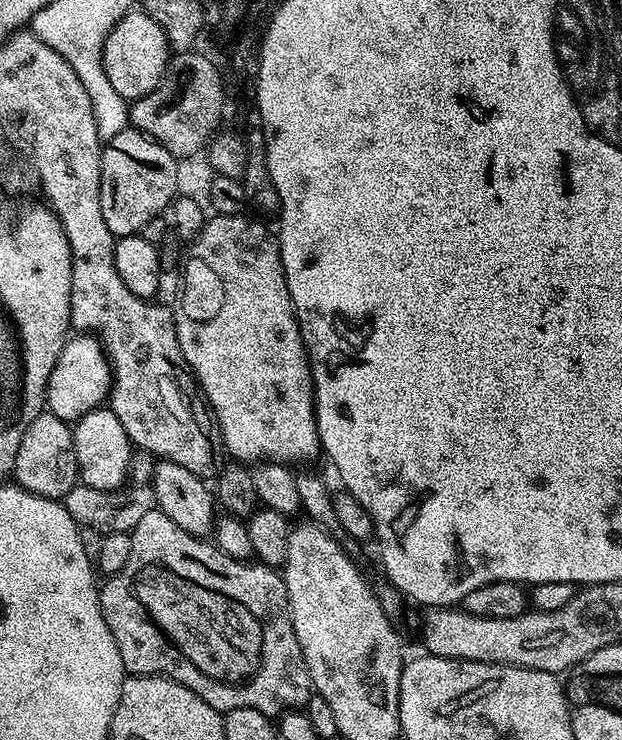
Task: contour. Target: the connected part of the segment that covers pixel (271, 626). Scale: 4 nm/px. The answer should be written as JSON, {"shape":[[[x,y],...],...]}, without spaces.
{"shape":[[[159,510],[143,515],[141,522],[130,535],[132,538],[130,562],[126,562],[126,566],[117,576],[107,577],[100,588],[102,618],[106,618],[106,626],[110,626],[110,634],[114,634],[118,654],[122,654],[125,673],[134,676],[164,676],[167,680],[173,680],[194,690],[194,694],[198,694],[202,702],[206,702],[221,714],[239,708],[253,708],[262,710],[262,714],[276,718],[285,712],[303,709],[307,705],[309,698],[314,695],[312,679],[304,661],[302,646],[298,646],[298,638],[294,634],[284,577],[277,569],[259,562],[245,562],[230,558],[216,547],[215,543],[199,536],[186,534],[182,526],[174,526],[174,522],[170,522],[170,518],[166,518],[166,514]]]}

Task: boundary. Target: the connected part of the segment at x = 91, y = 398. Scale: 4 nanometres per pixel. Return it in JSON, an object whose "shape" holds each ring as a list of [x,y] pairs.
{"shape":[[[76,334],[65,340],[62,354],[58,354],[58,362],[48,379],[47,411],[75,422],[101,407],[109,399],[111,391],[112,365],[108,363],[108,353],[99,339],[92,334]]]}

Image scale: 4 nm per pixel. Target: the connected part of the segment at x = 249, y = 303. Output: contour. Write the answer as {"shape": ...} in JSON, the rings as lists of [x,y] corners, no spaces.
{"shape":[[[248,214],[234,216],[213,215],[205,223],[200,235],[191,241],[189,252],[182,264],[184,272],[184,297],[180,305],[175,305],[176,333],[178,342],[182,346],[182,354],[186,358],[192,375],[195,376],[201,393],[208,401],[208,407],[212,410],[217,424],[220,426],[220,434],[224,441],[227,455],[236,462],[271,462],[274,464],[286,464],[300,466],[303,460],[312,460],[321,455],[320,436],[316,433],[316,389],[312,386],[312,368],[308,364],[308,352],[304,348],[304,339],[300,333],[300,324],[296,321],[296,311],[290,298],[290,290],[286,286],[284,267],[280,257],[280,242],[275,235],[268,233],[264,224],[251,220]]]}

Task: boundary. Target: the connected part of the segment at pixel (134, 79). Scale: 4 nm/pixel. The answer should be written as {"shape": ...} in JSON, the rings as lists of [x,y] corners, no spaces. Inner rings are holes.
{"shape":[[[143,10],[129,11],[116,23],[104,43],[106,78],[110,78],[110,86],[114,86],[114,90],[129,102],[142,99],[158,87],[164,71],[168,69],[169,59],[168,39],[162,26],[158,26],[158,22]]]}

